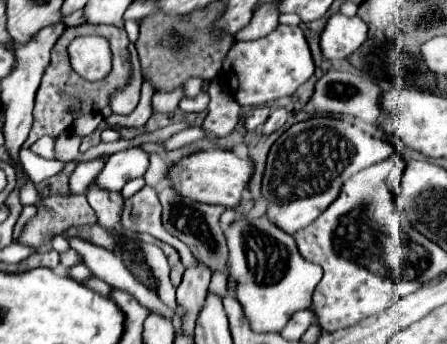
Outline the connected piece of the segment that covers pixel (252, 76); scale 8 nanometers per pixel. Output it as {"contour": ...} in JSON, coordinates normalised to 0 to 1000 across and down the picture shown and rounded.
{"contour":[[[624,73],[606,102],[570,119],[526,119],[499,177],[490,230],[521,270],[539,311],[593,305],[611,288],[647,282],[705,206],[691,131],[669,78]]]}

